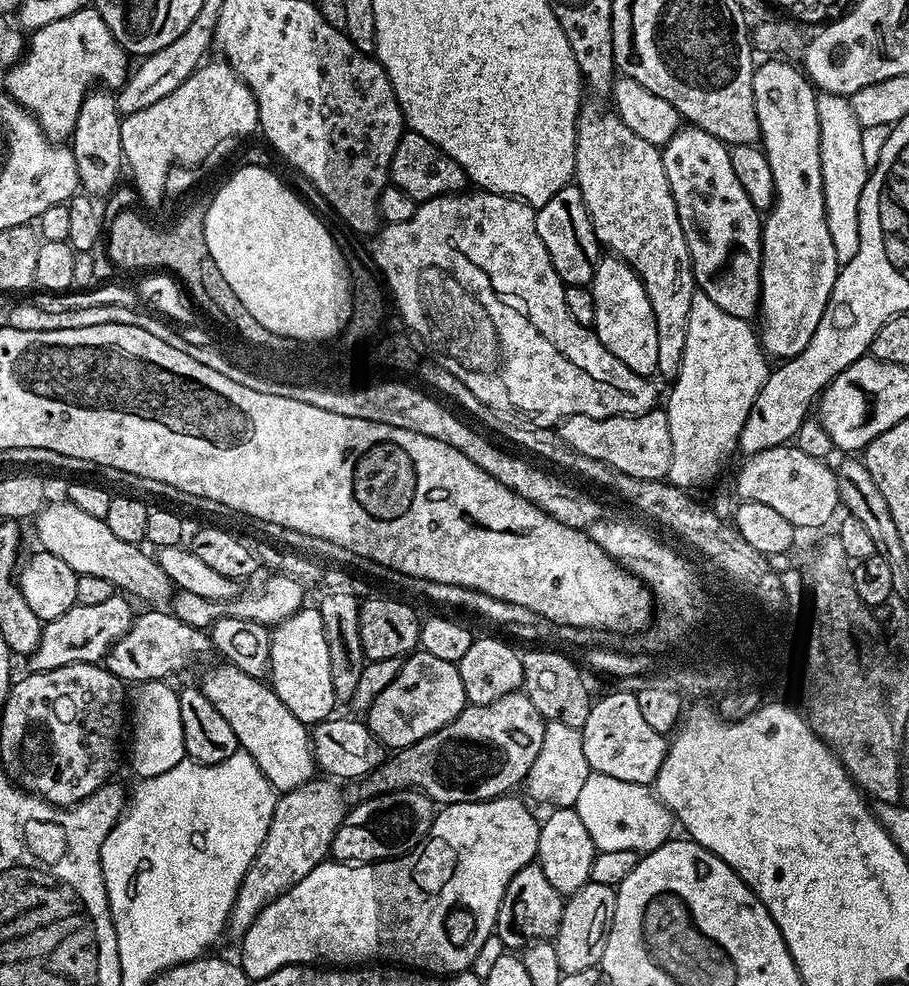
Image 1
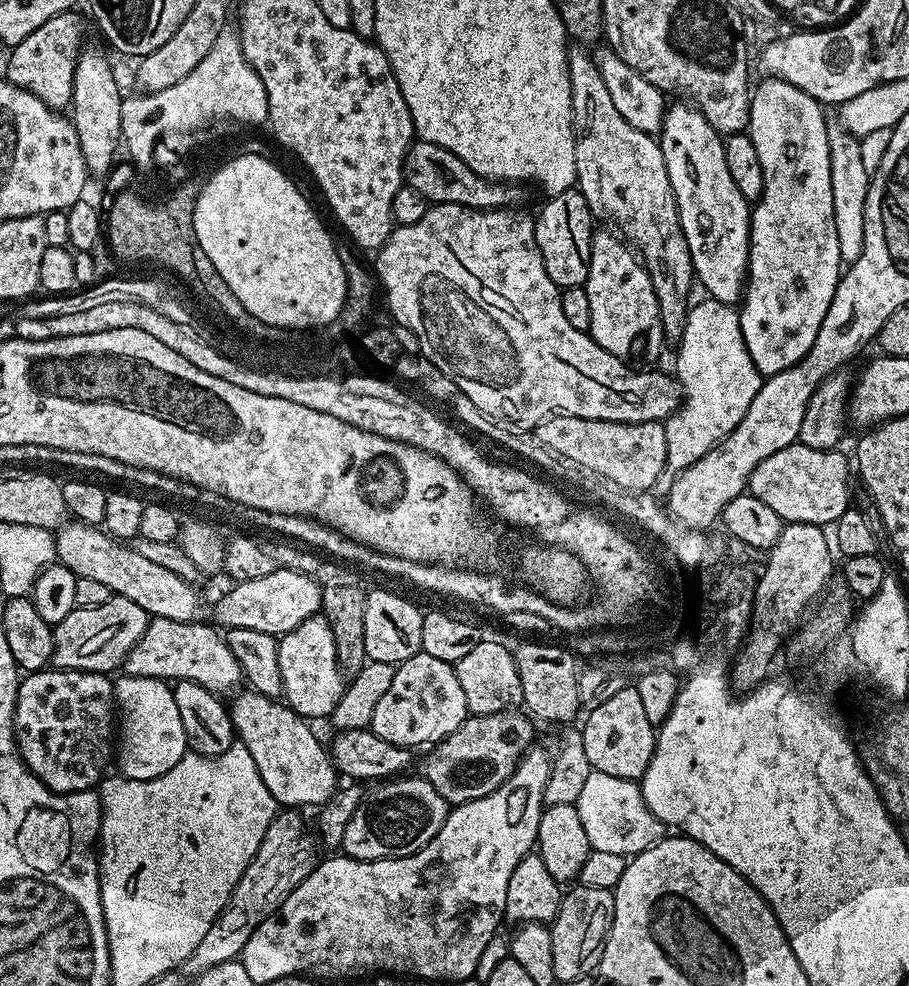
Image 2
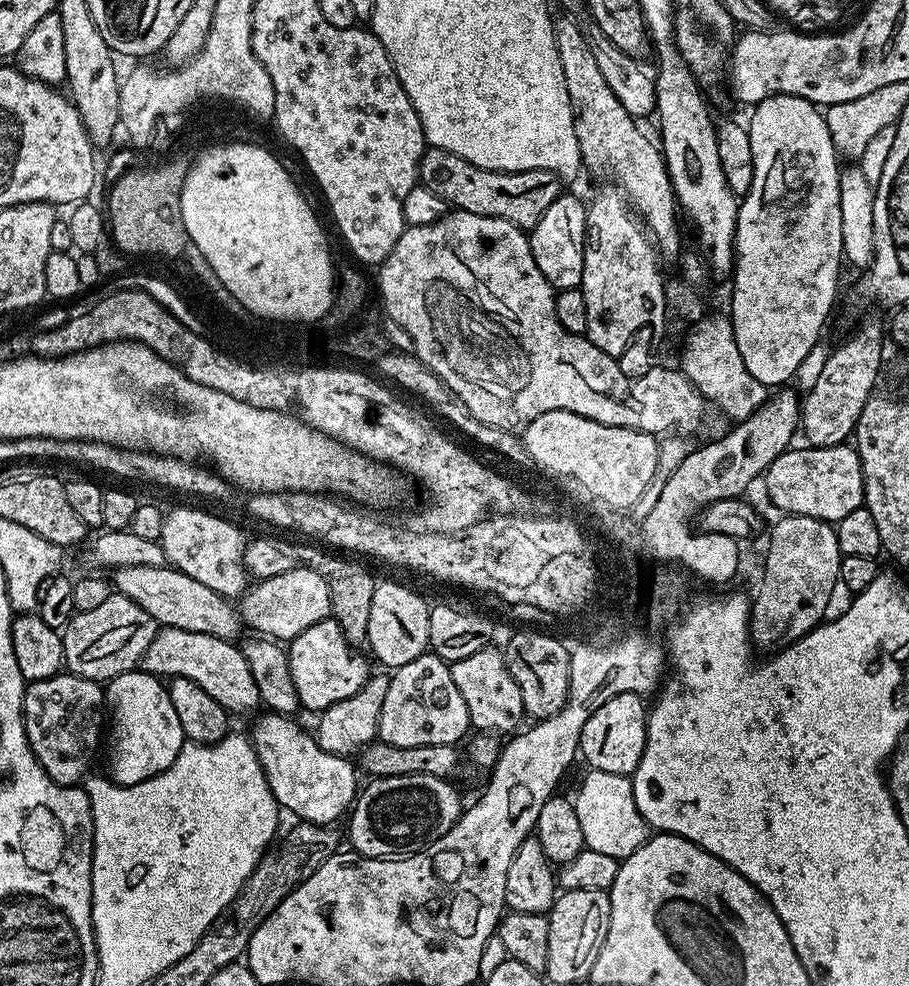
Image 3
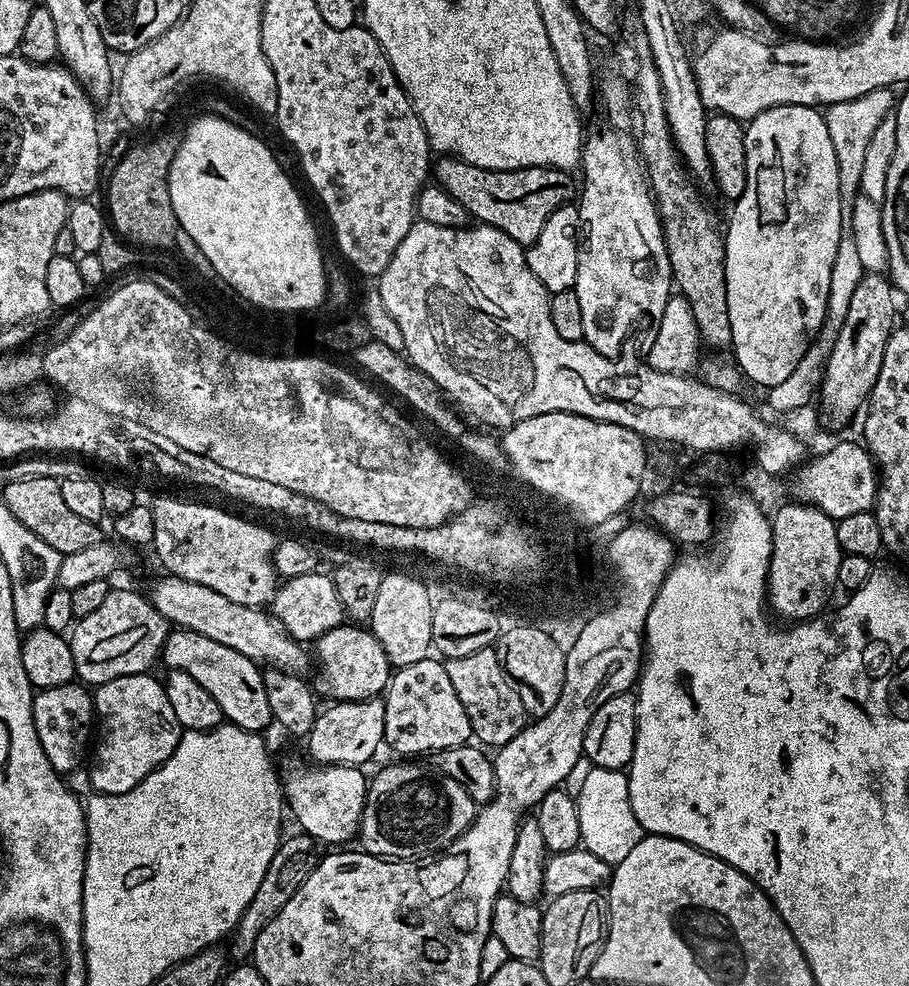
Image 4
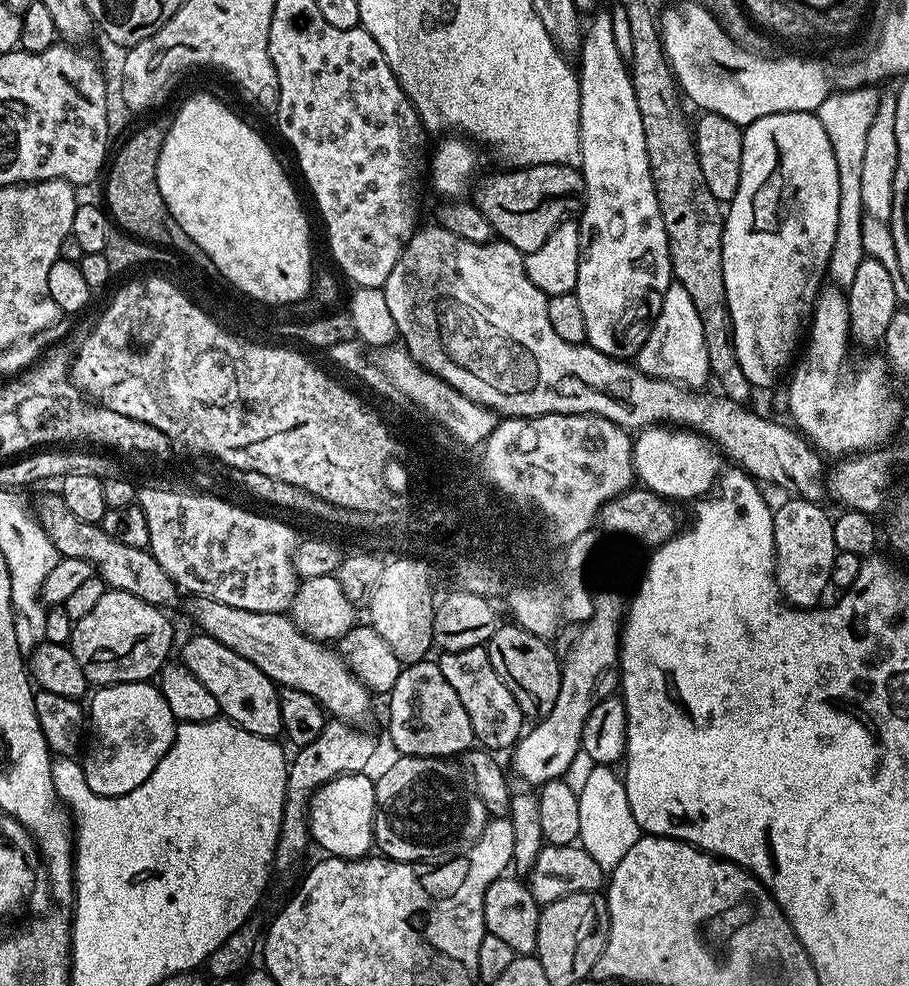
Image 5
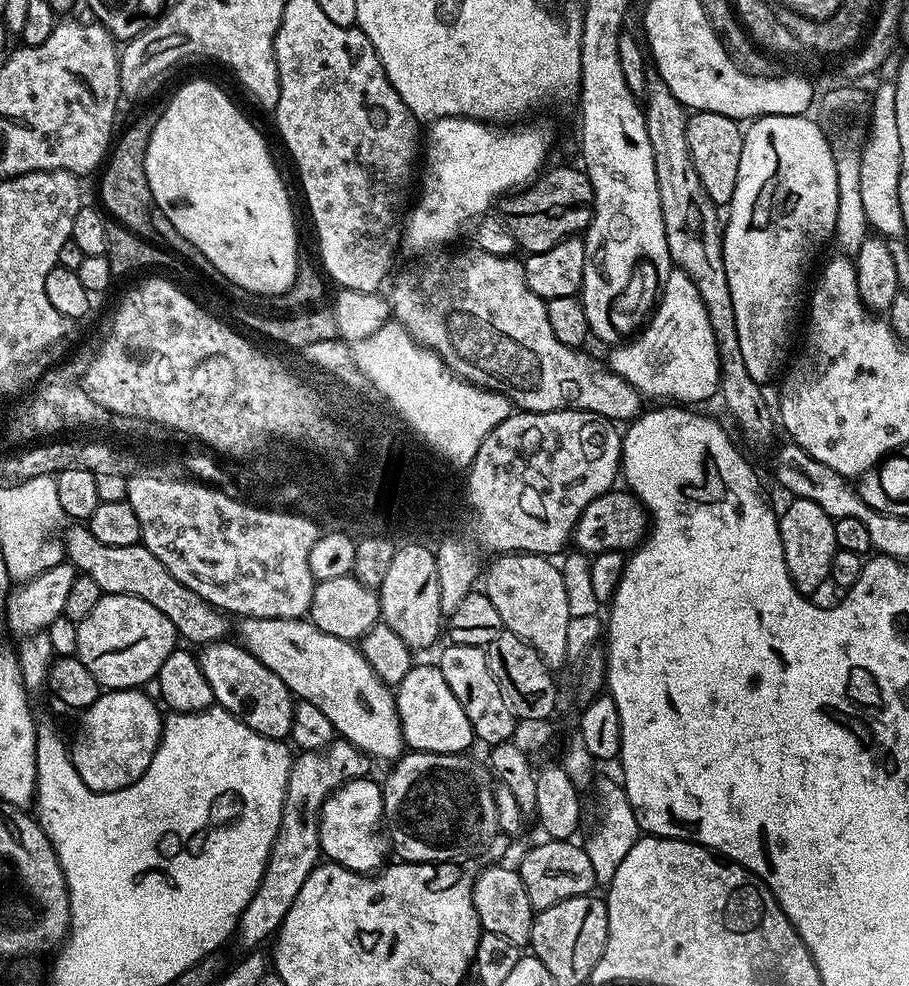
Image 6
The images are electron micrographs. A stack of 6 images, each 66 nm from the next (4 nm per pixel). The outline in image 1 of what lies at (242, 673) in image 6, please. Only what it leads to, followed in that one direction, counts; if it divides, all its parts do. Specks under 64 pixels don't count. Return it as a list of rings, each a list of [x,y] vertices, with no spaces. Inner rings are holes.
[[[148,610],[133,619],[130,630],[112,644],[106,657],[108,671],[125,682],[142,680],[163,680],[171,677],[171,672],[180,672],[187,664],[195,662],[199,656],[213,651],[212,641],[207,631],[190,626],[172,615],[168,610]]]

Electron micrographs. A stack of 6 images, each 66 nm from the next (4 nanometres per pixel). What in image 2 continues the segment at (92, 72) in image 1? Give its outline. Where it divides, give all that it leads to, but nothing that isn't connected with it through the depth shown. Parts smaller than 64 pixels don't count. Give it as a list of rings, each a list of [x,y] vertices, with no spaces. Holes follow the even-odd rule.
[[[69,10],[50,18],[50,22],[42,22],[34,34],[26,34],[22,42],[18,42],[11,49],[8,56],[8,72],[6,78],[11,84],[18,85],[22,90],[30,90],[46,106],[57,110],[64,110],[72,103],[72,83],[76,59],[81,54],[80,20],[75,11]]]

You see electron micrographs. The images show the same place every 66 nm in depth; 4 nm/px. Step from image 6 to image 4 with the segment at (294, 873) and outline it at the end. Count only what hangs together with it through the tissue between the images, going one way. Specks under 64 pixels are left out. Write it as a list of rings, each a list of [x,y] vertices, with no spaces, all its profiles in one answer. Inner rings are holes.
[[[383,699],[342,700],[329,703],[329,708],[319,713],[314,722],[314,730],[306,737],[309,761],[321,764],[341,764],[342,766],[364,766],[364,763],[384,744],[384,723],[386,710]]]

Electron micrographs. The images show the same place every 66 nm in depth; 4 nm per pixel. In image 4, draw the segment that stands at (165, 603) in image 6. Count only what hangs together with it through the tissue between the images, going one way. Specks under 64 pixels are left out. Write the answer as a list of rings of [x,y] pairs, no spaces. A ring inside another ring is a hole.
[[[30,478],[29,480],[19,480],[10,482],[2,489],[2,498],[6,506],[10,506],[10,514],[22,522],[46,546],[54,546],[61,556],[66,554],[75,554],[78,550],[86,550],[88,546],[94,546],[102,539],[102,530],[100,524],[86,522],[86,518],[81,518],[78,514],[73,514],[66,507],[66,501],[62,499],[62,490],[60,481],[54,478]]]

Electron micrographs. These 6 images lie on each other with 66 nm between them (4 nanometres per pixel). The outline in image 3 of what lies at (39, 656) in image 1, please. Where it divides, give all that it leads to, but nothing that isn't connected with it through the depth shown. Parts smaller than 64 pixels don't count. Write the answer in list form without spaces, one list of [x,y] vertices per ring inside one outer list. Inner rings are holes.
[[[114,594],[94,610],[76,612],[63,629],[63,667],[73,676],[107,682],[118,674],[133,671],[143,661],[150,642],[154,642],[158,625],[153,616],[146,614],[138,602]]]

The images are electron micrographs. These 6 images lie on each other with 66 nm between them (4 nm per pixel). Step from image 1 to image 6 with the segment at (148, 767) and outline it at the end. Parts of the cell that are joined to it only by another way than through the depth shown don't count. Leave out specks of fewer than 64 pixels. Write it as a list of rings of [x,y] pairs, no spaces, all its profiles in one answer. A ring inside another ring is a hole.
[[[114,688],[101,691],[100,697],[79,713],[80,725],[76,728],[76,737],[73,738],[72,744],[70,740],[70,755],[78,778],[82,778],[82,782],[86,782],[86,786],[91,792],[122,790],[126,786],[138,782],[138,778],[142,778],[142,774],[146,774],[146,770],[158,750],[164,729],[162,708],[156,700],[155,702],[140,688]]]

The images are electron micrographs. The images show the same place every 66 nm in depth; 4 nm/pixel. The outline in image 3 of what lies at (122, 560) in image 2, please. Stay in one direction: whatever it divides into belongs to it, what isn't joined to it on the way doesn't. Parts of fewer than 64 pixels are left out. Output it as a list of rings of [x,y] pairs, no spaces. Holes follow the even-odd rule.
[[[126,566],[114,572],[114,588],[119,595],[130,598],[153,616],[157,625],[178,630],[194,630],[198,634],[210,634],[223,640],[235,641],[242,629],[240,613],[233,601],[226,596],[219,596],[210,586],[194,582],[186,574],[171,566]]]

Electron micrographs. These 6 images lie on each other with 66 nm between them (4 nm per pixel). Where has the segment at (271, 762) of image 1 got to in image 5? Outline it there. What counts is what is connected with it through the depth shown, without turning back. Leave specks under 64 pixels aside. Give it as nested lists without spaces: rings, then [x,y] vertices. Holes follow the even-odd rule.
[[[355,772],[326,782],[308,802],[311,839],[328,856],[358,860],[373,851],[372,827],[376,817],[376,782],[368,772]]]

